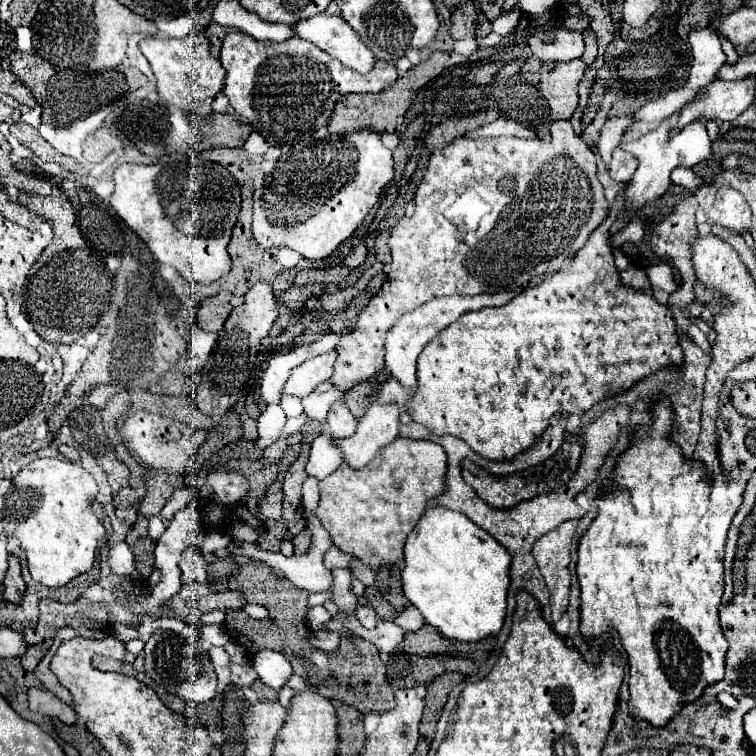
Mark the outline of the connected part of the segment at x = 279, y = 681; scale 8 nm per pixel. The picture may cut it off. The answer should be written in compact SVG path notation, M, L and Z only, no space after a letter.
M260 650L252 660L252 668L258 672L260 682L274 688L276 692L280 692L292 676L290 662L282 652L276 650Z

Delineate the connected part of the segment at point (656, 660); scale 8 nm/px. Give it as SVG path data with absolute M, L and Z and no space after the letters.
M664 398L660 404L654 406L650 424L638 428L636 440L626 450L626 454L618 460L616 474L614 474L614 482L616 482L614 490L610 494L602 496L596 520L590 524L590 528L580 538L578 564L576 564L576 572L578 572L578 580L580 580L580 588L582 588L580 632L586 640L594 640L594 638L602 636L604 632L618 632L620 642L628 654L628 664L630 664L630 680L628 680L628 684L630 684L630 700L628 700L630 716L634 720L644 720L654 728L666 726L674 718L674 714L678 714L678 710L682 710L684 704L696 702L700 698L700 694L704 694L706 686L720 682L724 678L724 656L726 656L728 644L726 644L726 638L724 638L722 628L718 624L718 606L720 606L722 594L724 594L724 546L726 546L728 528L732 524L734 514L738 512L738 506L742 504L742 494L744 494L744 486L746 486L746 480L730 480L730 476L726 476L726 474L716 476L716 482L712 484L710 480L706 480L704 466L700 462L682 458L682 450L668 440L672 416L674 414L670 410L670 402L666 402L666 398Z

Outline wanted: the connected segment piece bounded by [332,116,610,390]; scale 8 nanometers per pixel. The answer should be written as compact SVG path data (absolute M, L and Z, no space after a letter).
M500 116L499 120L502 121L494 121L462 136L468 138L456 138L430 158L426 174L414 194L414 214L402 216L392 228L392 272L386 284L382 284L378 294L360 312L354 330L336 344L338 358L332 382L340 390L350 390L354 384L368 380L384 368L386 332L402 314L436 296L518 292L532 280L558 272L608 218L610 204L596 176L594 152L576 136L570 121L552 122L552 138L536 140L537 134L532 129L508 117Z

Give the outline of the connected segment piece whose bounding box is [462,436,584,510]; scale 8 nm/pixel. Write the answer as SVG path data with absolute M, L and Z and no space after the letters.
M568 436L564 440L564 444L560 446L558 454L554 454L548 460L548 468L546 468L546 464L540 464L540 466L534 466L534 468L528 468L528 470L522 470L522 472L510 474L510 476L490 476L488 470L480 468L472 460L464 460L462 462L462 476L464 476L466 484L470 484L482 500L486 500L488 506L498 508L498 510L508 510L508 508L514 508L518 502L532 500L532 498L540 496L540 494L548 494L548 492L554 492L554 490L562 488L576 474L576 468L580 464L582 448L584 446L578 442L576 436Z

